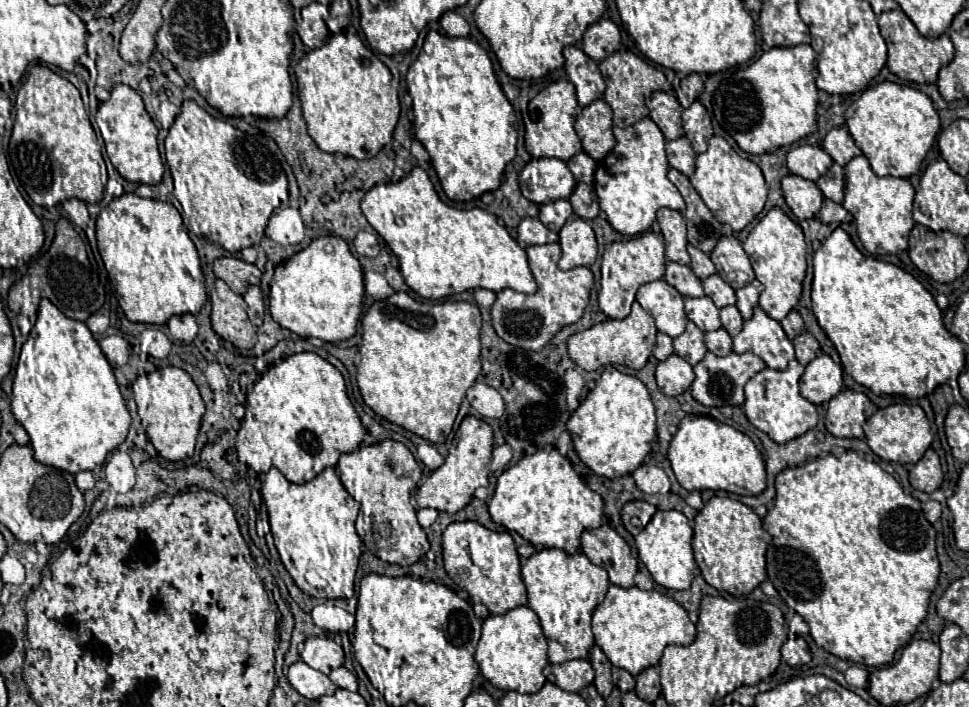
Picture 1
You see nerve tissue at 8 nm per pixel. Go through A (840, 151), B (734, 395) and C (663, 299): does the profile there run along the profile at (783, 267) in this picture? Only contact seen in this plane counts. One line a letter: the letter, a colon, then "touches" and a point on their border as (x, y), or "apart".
A: apart
B: apart
C: apart

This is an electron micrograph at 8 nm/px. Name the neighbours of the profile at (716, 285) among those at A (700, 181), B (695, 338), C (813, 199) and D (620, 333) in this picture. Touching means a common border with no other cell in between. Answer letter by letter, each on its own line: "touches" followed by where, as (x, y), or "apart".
A: apart
B: apart
C: apart
D: apart

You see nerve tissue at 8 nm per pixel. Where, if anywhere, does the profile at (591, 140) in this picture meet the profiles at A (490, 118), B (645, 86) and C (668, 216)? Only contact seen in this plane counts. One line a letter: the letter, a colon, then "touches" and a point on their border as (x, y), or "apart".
A: apart
B: touches (611, 110)
C: apart

